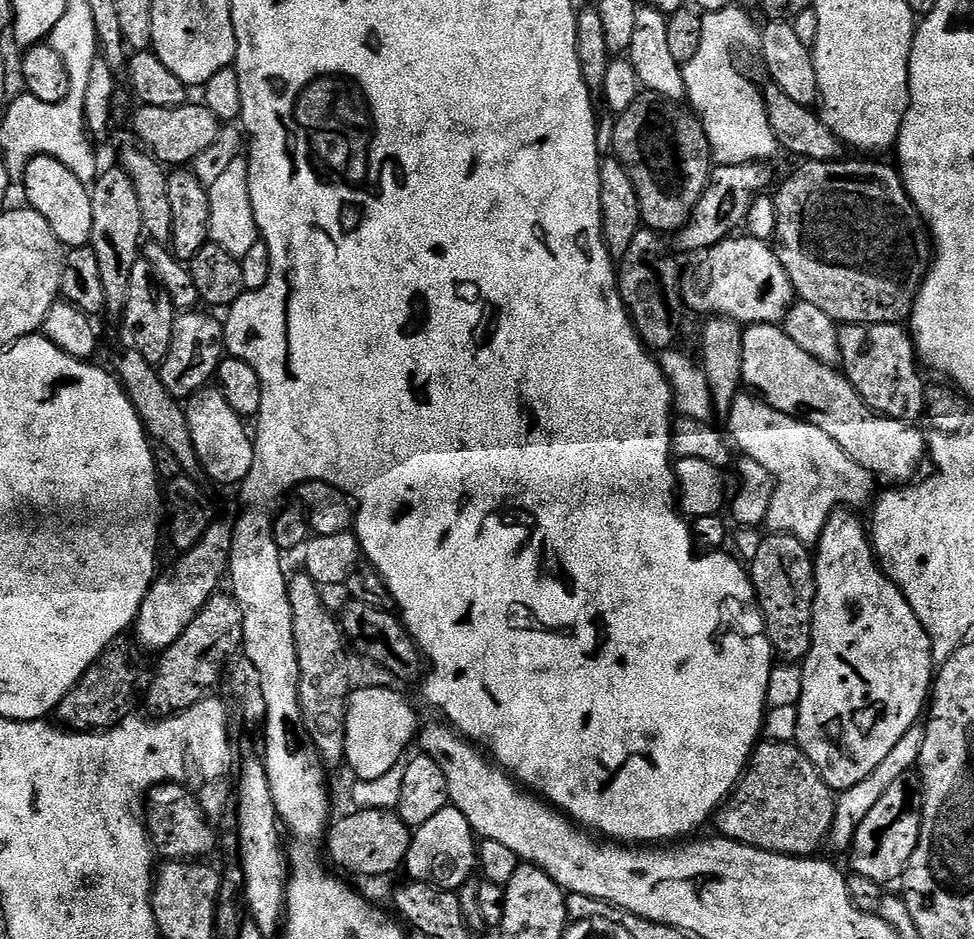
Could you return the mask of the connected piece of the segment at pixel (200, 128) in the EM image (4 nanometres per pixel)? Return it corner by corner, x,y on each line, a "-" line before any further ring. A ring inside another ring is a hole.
189,102
177,108
140,104
132,116
132,132
143,147
165,166
188,166
218,138
222,122
203,102

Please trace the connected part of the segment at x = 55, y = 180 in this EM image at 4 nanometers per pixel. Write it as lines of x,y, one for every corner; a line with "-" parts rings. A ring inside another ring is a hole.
42,154
27,164
22,177
27,205
42,214
55,236
67,249
87,247
93,234
91,191
81,180
53,156

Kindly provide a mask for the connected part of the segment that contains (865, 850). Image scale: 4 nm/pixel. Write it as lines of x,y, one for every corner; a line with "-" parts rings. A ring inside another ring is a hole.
913,770
902,774
891,784
886,794
875,804
874,810
858,826
856,837
850,849
852,869
855,875
870,878
889,886
903,877
906,866
920,841
920,822
924,811
924,780
919,771

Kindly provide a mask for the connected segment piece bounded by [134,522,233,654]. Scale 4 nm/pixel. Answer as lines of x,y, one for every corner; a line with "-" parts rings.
214,522
202,534
198,546
183,553
180,561
173,566
172,572
157,575
148,587
146,598
142,598
142,606
136,615
134,625
134,640
148,652
159,654
164,652
190,626
190,622
206,606
206,602
217,595
220,579
225,579
228,570
228,557
232,554
232,529
233,525

